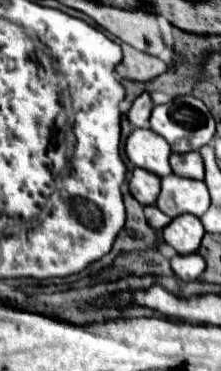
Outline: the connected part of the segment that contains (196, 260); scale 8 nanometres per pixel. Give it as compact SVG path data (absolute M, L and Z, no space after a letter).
M192 252L192 254L176 254L172 260L172 270L184 280L196 280L202 272L204 272L204 258L198 254L198 252Z

